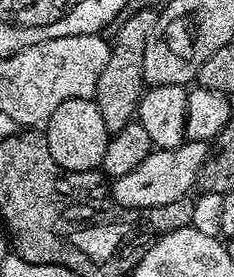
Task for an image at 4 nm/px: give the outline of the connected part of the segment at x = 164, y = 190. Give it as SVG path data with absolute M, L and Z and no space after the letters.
M186 139L185 143L179 147L179 154L175 156L177 168L165 168L165 148L157 148L131 174L123 174L112 181L111 197L115 203L127 208L145 208L155 206L167 206L167 202L186 199L190 195L189 191L199 184L199 177L206 158L210 154L211 148L204 140Z

